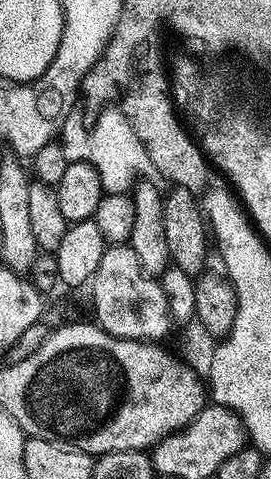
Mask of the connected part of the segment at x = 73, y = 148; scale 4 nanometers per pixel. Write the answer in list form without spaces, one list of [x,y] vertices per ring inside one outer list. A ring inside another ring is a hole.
[[[107,106],[97,113],[98,117],[94,120],[91,128],[85,128],[78,114],[71,114],[62,127],[60,133],[60,143],[64,150],[64,158],[68,158],[70,162],[80,162],[83,160],[86,164],[91,164],[100,174],[100,182],[102,183],[103,193],[109,194],[119,191],[120,184],[118,180],[137,181],[139,178],[150,178],[155,175],[152,166],[152,158],[148,158],[148,150],[144,150],[144,146],[140,142],[140,138],[136,138],[136,130],[132,130],[132,126],[128,122],[128,118],[118,106]]]

